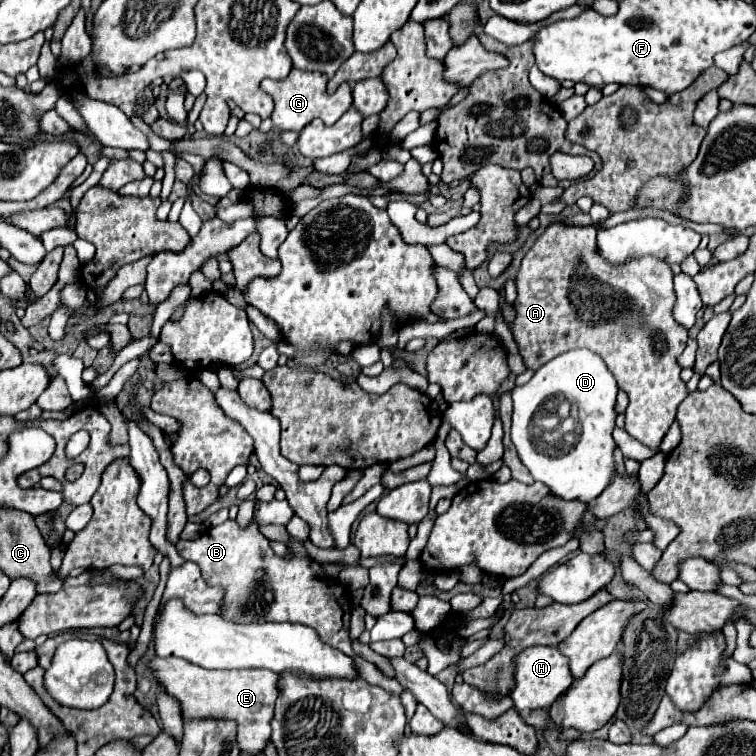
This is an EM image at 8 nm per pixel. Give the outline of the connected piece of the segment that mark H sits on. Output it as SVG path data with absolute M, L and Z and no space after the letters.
M529 647L515 659L515 689L511 699L517 711L547 709L555 699L569 689L573 675L569 671L569 659L559 653L557 647Z

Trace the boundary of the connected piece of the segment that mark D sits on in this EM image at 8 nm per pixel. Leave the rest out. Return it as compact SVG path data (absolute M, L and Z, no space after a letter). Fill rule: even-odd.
M573 349L573 351L557 355L555 359L545 363L541 369L537 369L529 383L513 389L513 427L511 427L513 445L517 447L519 459L529 469L531 477L547 485L551 495L563 501L589 503L595 497L599 497L603 489L611 483L615 473L615 459L613 459L615 441L611 437L611 431L615 427L615 411L613 411L615 397L617 397L617 385L607 365L603 365L603 359L599 355L587 349ZM555 395L563 395L567 401L579 407L583 433L569 453L559 457L549 457L545 453L539 453L533 447L529 425L539 405L545 399Z

